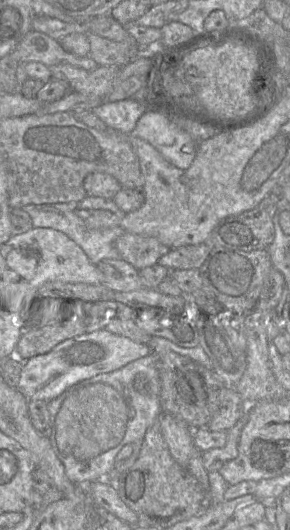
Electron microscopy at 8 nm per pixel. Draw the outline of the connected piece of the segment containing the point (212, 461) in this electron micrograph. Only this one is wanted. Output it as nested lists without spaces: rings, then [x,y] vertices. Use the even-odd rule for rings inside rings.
[[[248,409],[236,425],[227,431],[228,438],[224,447],[211,449],[202,453],[203,465],[208,473],[219,471],[227,461],[233,460],[238,456],[238,444],[241,432],[247,421]]]

